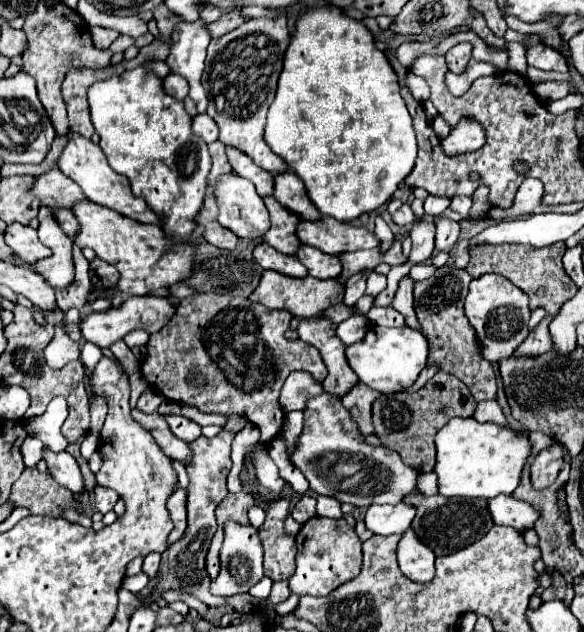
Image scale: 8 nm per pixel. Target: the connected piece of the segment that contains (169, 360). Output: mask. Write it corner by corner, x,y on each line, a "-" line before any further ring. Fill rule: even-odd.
216,294
184,298
168,326
150,336
142,374
172,402
196,406
200,412
224,416
236,412
248,418
260,428
262,446
268,448
284,426
284,412
278,404
278,396
288,374
304,370
310,372
316,382
324,382
328,374
316,348
302,340
290,342
284,338
290,318
292,314
286,310
270,310
248,298
-
190,374
204,374
208,386
190,386

